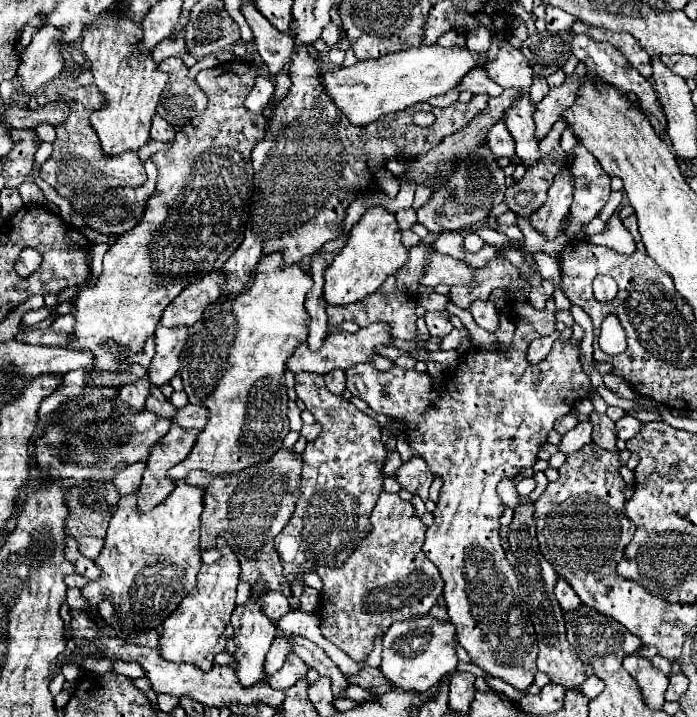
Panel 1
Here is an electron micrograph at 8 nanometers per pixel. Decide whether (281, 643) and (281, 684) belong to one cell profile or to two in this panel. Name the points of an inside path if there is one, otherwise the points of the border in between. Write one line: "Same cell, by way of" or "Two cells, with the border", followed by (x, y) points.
Two cells, with the border (267, 675), (272, 675), (278, 672), (278, 670), (280, 670), (280, 668), (282, 668), (282, 666), (284, 665), (286, 658), (293, 652)

